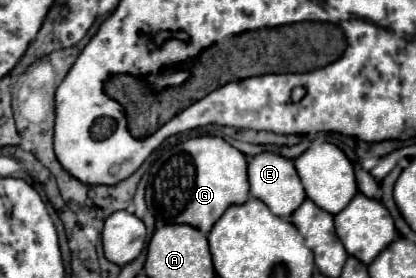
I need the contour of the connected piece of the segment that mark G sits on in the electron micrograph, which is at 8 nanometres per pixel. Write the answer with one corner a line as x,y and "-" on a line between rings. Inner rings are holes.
200,135
179,142
171,154
159,158
149,172
149,184
145,192
147,208
157,220
157,226
165,224
189,224
201,232
209,232
211,226
231,204
243,204
249,200
247,158
235,146
221,136

